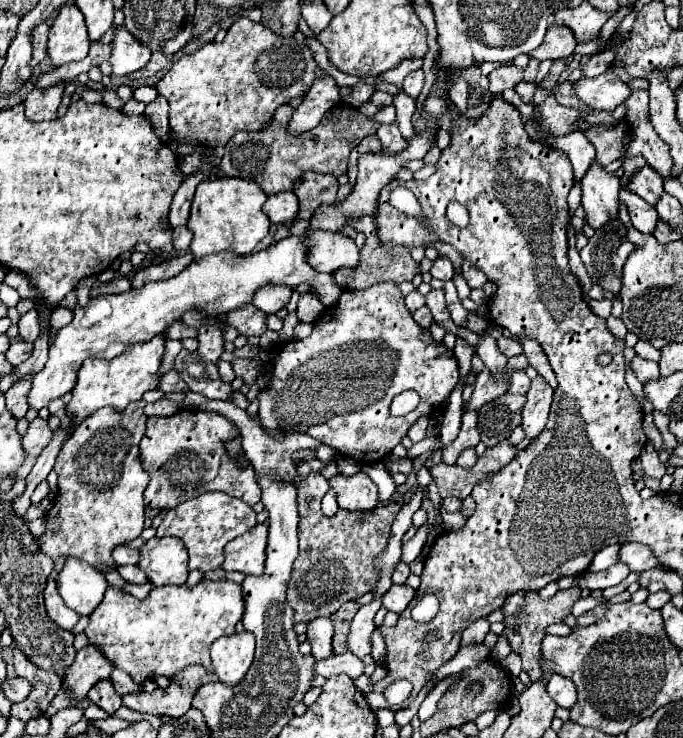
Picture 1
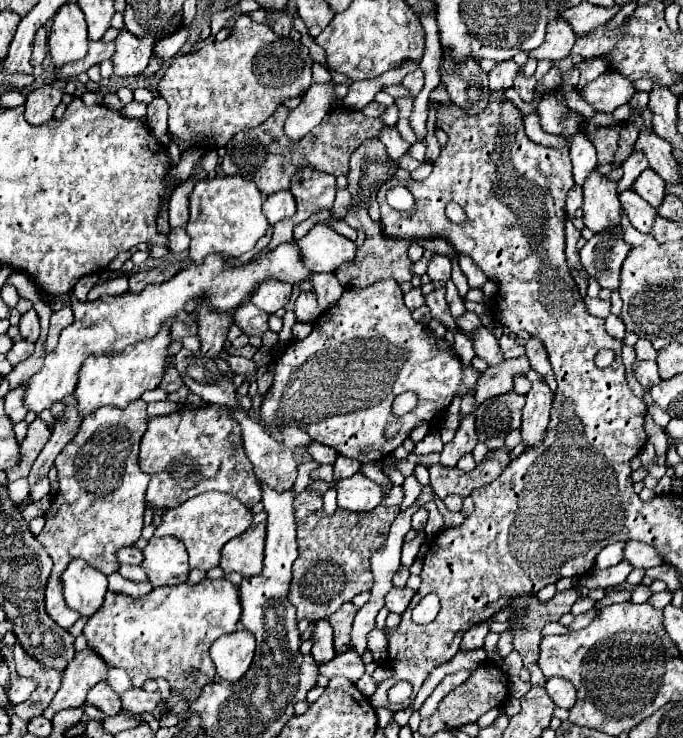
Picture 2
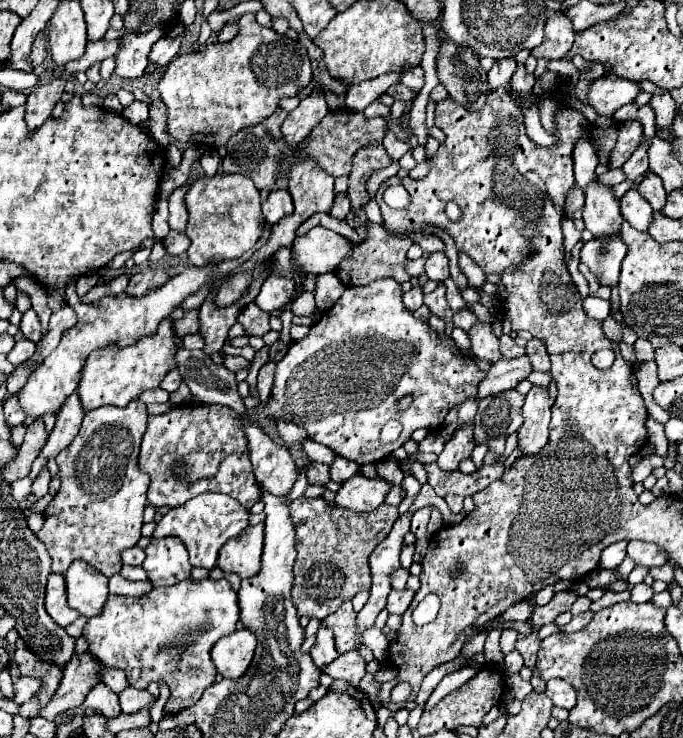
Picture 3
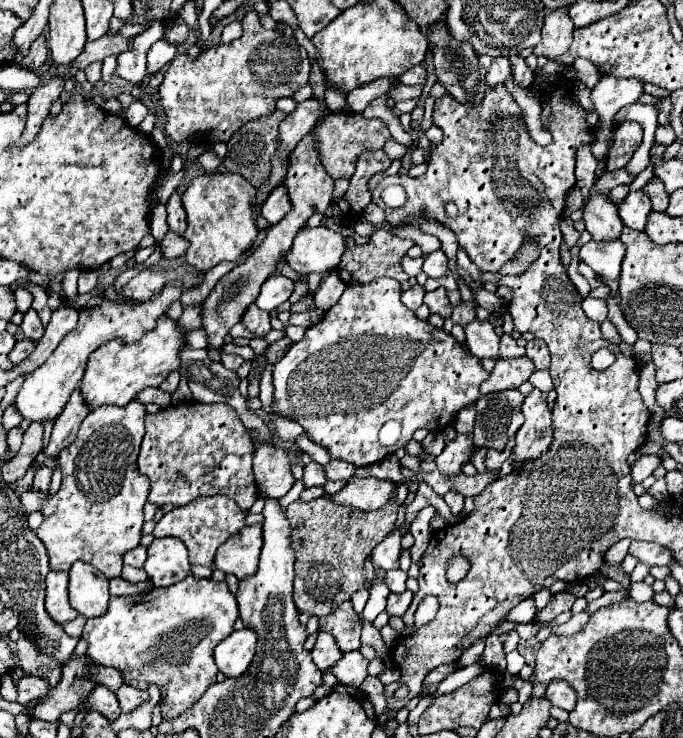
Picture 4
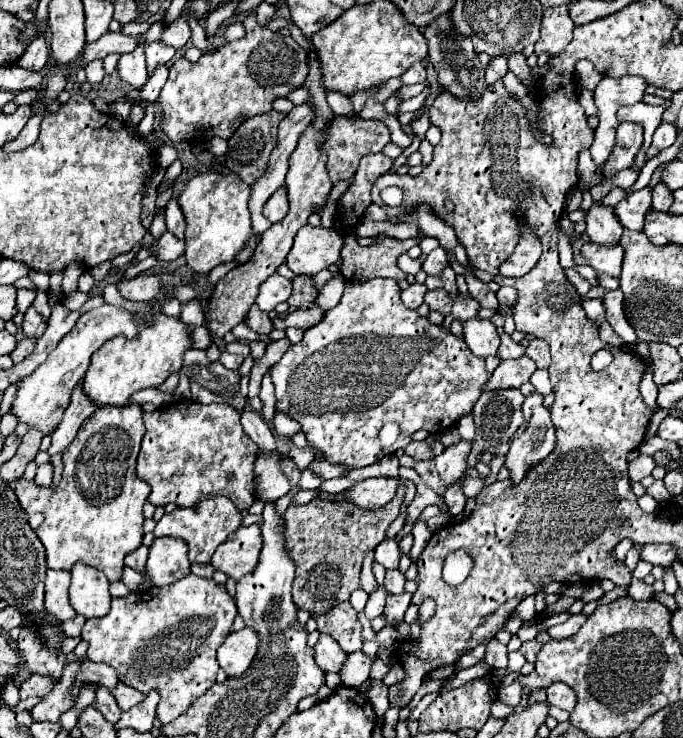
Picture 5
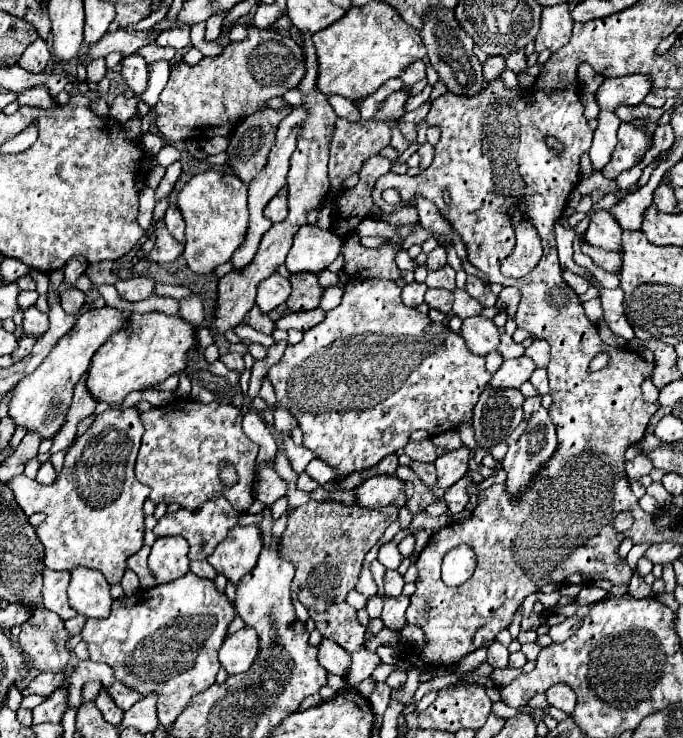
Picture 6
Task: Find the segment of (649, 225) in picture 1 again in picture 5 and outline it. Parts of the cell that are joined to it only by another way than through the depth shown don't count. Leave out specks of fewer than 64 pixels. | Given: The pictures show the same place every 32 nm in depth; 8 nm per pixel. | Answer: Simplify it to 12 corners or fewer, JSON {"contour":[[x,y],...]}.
{"contour":[[658,166],[646,188],[628,192],[614,206],[624,228],[642,230],[652,206],[652,188],[662,180]]}

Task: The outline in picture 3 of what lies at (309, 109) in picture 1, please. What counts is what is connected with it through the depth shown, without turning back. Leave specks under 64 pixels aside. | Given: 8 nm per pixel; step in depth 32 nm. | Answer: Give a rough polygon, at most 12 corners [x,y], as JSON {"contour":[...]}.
{"contour":[[312,92],[282,122],[290,148],[328,114],[324,92]]}

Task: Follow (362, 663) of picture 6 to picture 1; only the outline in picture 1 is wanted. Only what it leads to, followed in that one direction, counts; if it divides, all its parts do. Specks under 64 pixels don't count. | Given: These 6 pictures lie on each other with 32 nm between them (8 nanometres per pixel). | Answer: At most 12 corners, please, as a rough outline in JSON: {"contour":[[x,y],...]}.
{"contour":[[352,652],[316,662],[316,674],[330,678],[364,674],[364,664]]}

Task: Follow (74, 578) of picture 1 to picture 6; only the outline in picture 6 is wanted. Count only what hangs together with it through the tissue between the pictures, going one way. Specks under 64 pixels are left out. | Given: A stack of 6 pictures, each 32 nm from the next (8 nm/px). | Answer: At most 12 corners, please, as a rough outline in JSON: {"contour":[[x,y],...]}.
{"contour":[[76,568],[68,604],[86,618],[110,616],[102,572]]}

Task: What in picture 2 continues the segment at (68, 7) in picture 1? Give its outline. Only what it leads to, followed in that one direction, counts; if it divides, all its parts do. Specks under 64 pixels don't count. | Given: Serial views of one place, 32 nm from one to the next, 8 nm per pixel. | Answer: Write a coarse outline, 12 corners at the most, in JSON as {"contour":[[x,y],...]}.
{"contour":[[76,2],[52,18],[48,36],[56,66],[88,52],[86,22]]}

